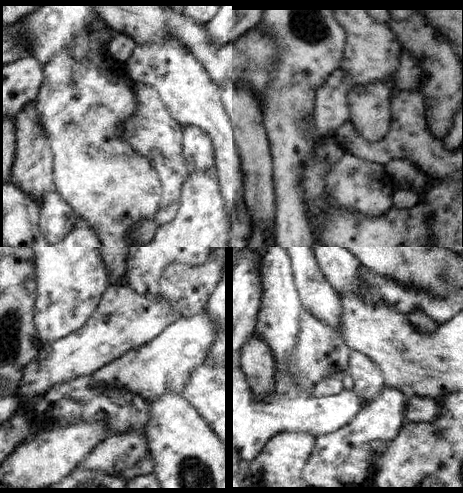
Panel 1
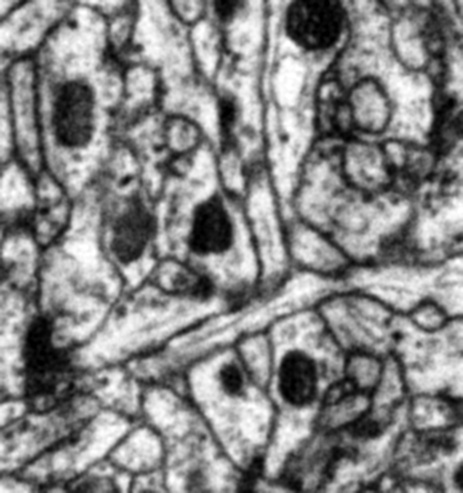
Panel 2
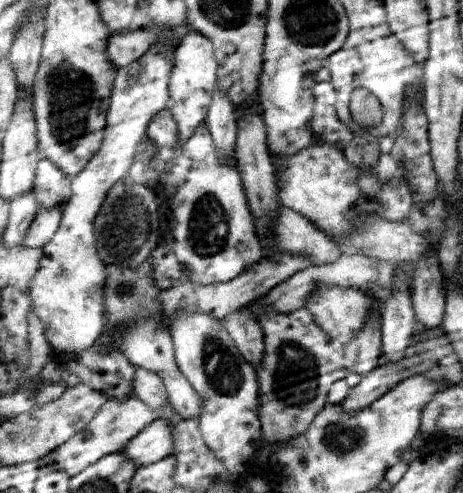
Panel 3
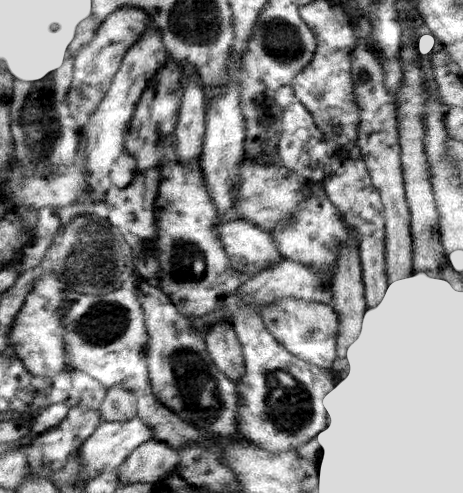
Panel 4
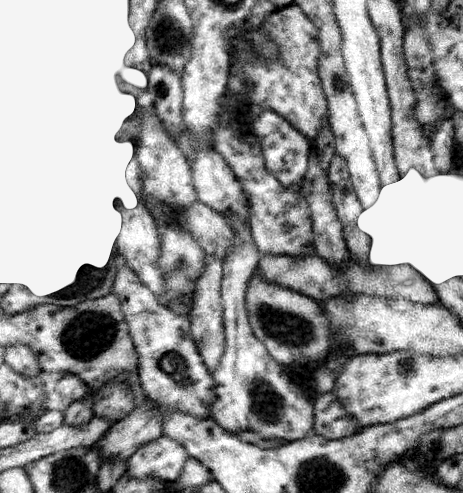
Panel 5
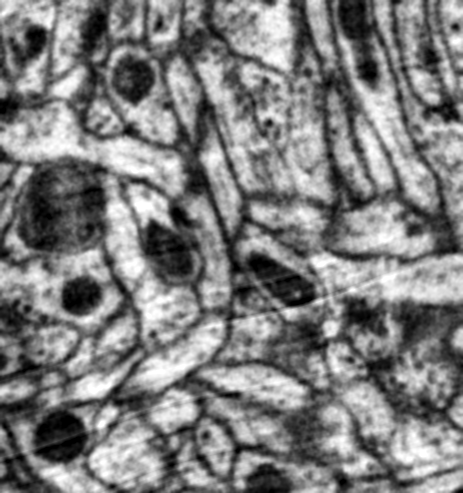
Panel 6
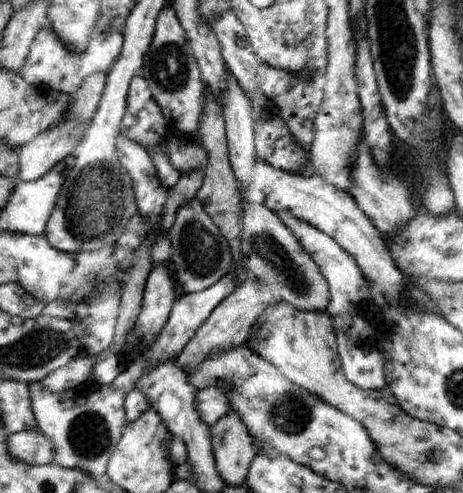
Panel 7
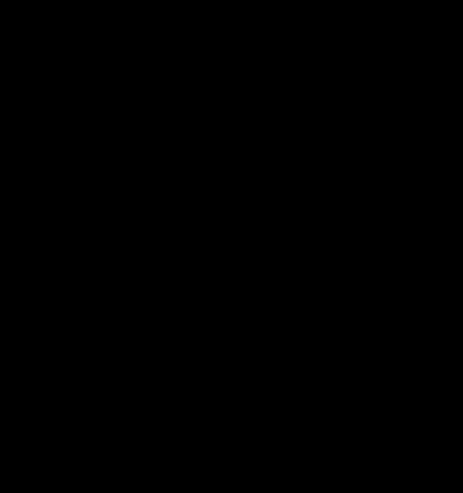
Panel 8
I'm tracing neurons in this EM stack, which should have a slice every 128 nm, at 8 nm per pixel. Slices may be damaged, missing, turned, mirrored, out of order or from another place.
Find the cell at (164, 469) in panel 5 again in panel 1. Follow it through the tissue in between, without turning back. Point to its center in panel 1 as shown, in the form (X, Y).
(127, 455)

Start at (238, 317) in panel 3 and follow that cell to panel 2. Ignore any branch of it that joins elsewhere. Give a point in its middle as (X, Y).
(256, 350)

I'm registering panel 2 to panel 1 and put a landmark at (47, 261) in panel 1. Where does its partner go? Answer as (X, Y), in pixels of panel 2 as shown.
(56, 271)

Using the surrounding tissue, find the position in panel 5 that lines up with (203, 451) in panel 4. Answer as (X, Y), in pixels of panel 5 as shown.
(199, 452)

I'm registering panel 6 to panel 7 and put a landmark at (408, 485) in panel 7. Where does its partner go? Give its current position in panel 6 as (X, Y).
(396, 465)

